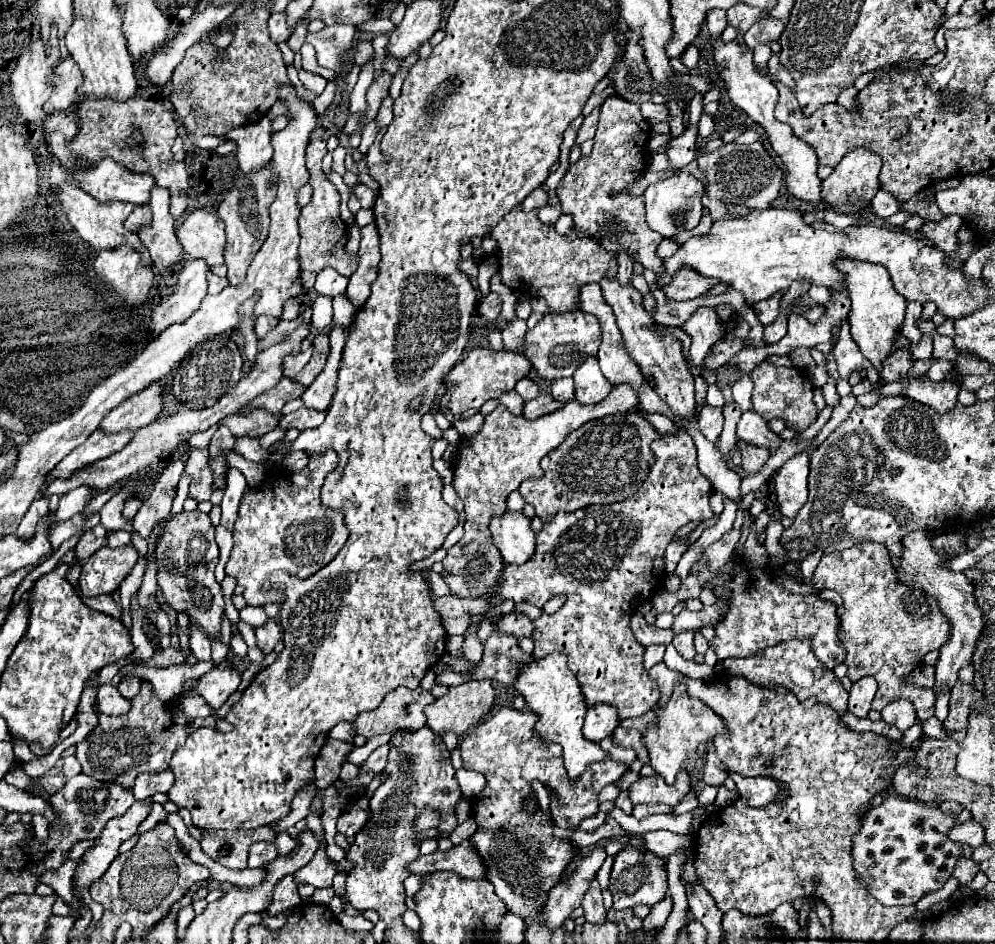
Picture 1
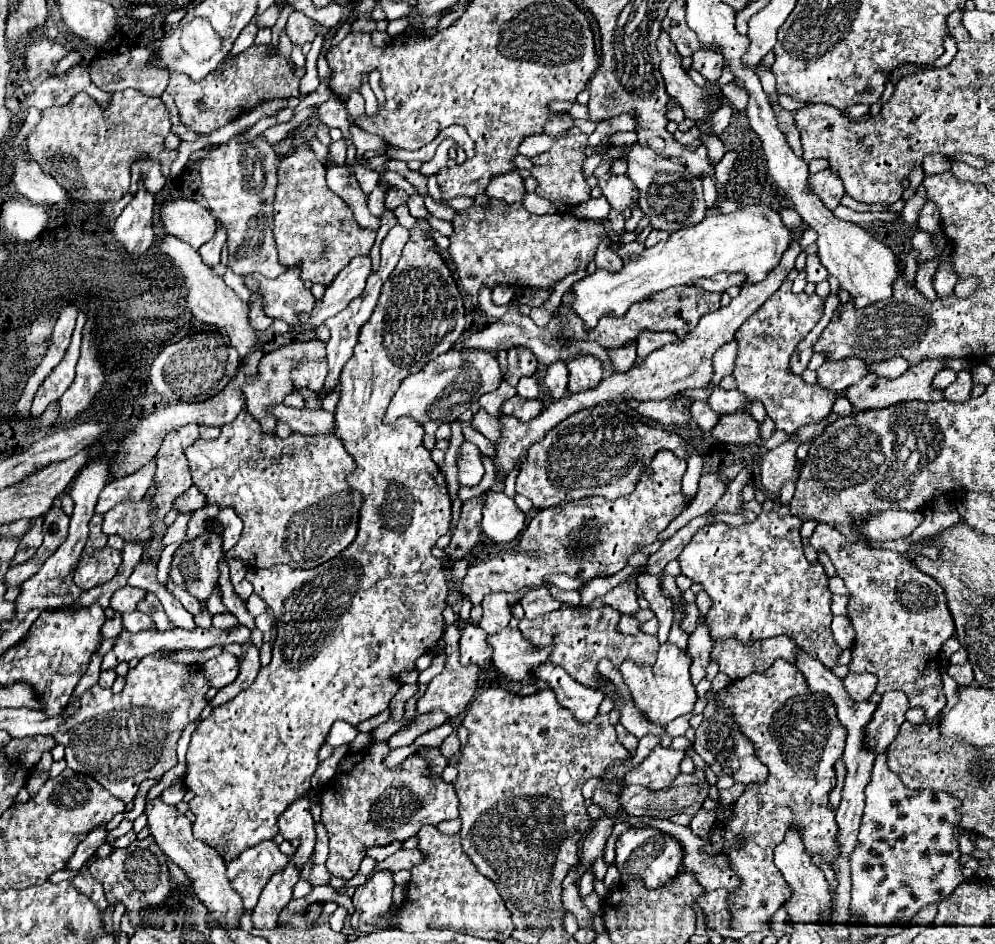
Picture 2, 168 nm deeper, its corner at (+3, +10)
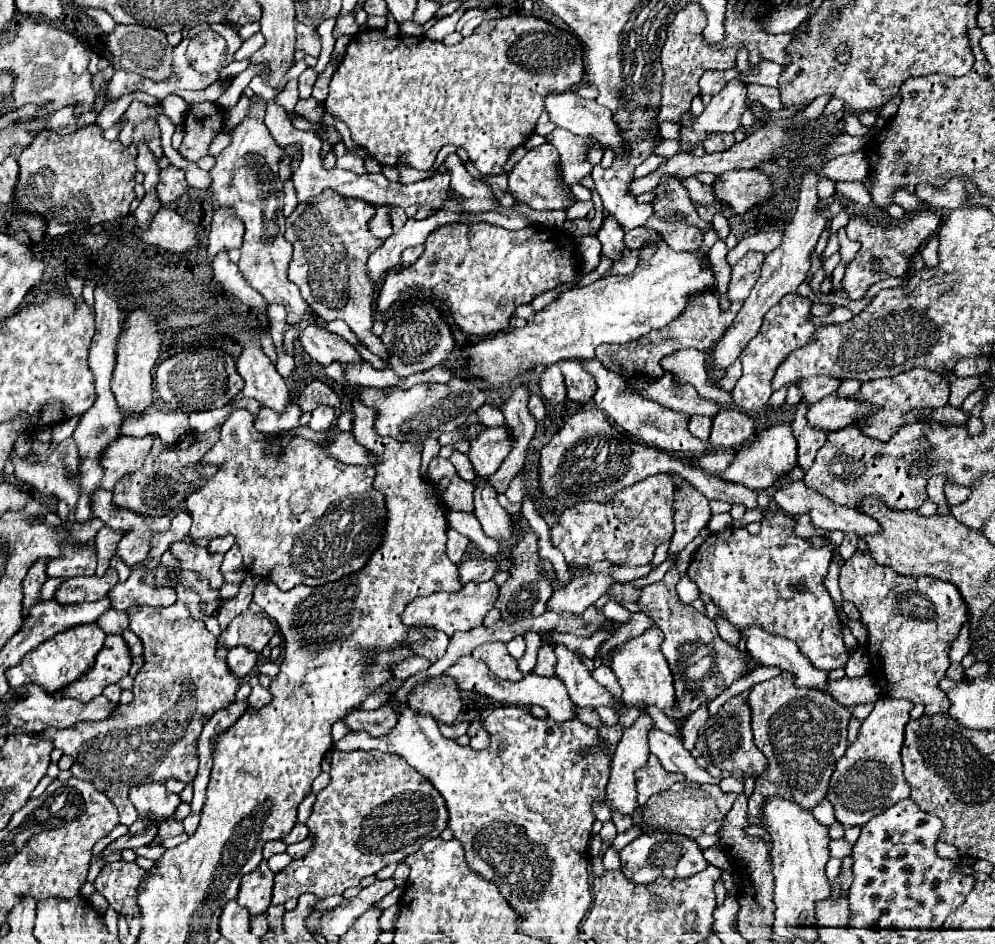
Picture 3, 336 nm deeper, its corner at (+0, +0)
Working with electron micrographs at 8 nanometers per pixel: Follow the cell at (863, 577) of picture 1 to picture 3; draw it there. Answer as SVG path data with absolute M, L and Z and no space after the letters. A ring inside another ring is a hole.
M857 550L839 572L839 588L843 598L853 602L861 614L861 622L869 630L867 654L871 660L873 676L881 686L881 694L887 698L903 698L913 704L923 704L925 714L947 712L951 702L945 692L939 690L939 680L945 676L949 668L949 644L961 630L967 620L967 604L961 598L961 592L943 580L935 580L931 576L901 576L887 566L877 564L867 552Z

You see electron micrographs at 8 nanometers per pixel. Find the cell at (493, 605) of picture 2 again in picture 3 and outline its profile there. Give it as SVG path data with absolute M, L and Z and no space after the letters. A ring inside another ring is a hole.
M527 532L517 546L511 550L511 568L509 574L511 578L507 578L501 586L499 586L499 598L495 602L495 608L501 612L503 620L521 620L521 618L529 618L529 616L539 616L545 612L545 602L549 600L549 594L553 594L553 578L555 578L555 570L553 564L549 560L543 560L539 556L539 536L535 532Z

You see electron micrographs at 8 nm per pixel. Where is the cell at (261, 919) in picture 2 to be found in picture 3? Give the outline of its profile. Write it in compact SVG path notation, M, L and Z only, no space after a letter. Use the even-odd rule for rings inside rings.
M335 752L331 762L331 782L325 790L317 794L317 802L313 804L313 814L307 818L305 826L313 836L313 848L299 860L293 860L285 870L275 874L273 886L273 904L285 904L289 898L299 898L309 892L319 900L343 894L351 886L359 886L359 882L367 876L377 874L381 868L389 864L399 864L409 854L415 854L429 838L437 838L445 828L449 814L445 810L445 802L433 784L427 778L411 768L397 754L383 752Z

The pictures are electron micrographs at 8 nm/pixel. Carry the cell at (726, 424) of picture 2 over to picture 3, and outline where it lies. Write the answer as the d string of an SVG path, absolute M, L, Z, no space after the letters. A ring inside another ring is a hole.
M721 408L717 412L717 418L713 418L713 430L709 436L709 442L715 448L735 448L747 442L755 432L755 422L749 418L749 414L741 410L725 410Z

